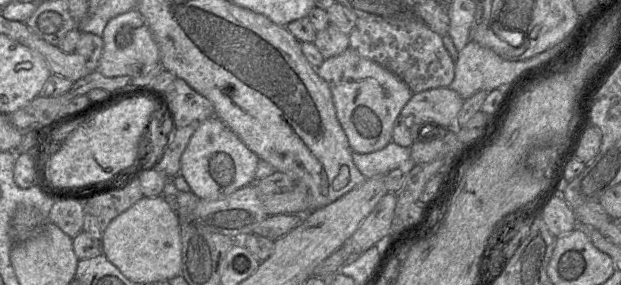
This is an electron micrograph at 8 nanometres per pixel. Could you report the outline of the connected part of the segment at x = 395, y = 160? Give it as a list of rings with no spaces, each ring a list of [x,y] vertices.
[[[391,141],[383,149],[362,154],[352,152],[353,162],[366,179],[385,175],[394,169],[408,174],[416,164],[411,158],[410,147],[401,147]]]

